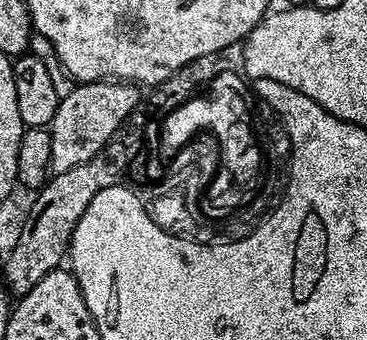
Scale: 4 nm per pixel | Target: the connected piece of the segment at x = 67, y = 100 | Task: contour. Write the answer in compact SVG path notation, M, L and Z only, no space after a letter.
M100 80L73 88L75 89L69 94L62 95L49 127L52 143L51 168L54 173L68 171L95 156L139 104L137 100L140 89L129 82Z

